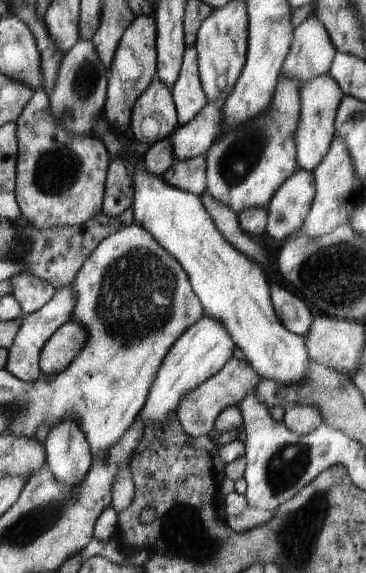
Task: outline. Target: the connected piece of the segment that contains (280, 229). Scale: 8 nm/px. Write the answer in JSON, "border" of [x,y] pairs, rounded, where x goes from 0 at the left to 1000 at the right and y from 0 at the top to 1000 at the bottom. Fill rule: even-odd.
{"border":[[[814,291],[809,302],[757,332],[727,361],[735,368],[732,410],[749,421],[770,421],[814,407],[842,380],[861,344],[855,300]]]}

